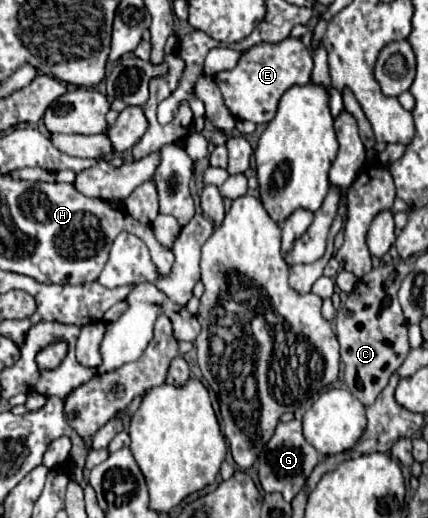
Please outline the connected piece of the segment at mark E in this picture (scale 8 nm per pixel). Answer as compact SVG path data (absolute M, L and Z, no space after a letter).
M285 38L277 44L255 44L245 50L235 68L215 74L215 82L221 88L223 102L237 120L251 120L255 124L267 124L277 112L281 96L291 86L305 86L311 80L313 58L311 52L297 38Z

